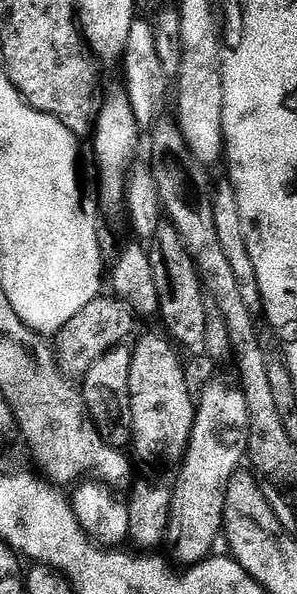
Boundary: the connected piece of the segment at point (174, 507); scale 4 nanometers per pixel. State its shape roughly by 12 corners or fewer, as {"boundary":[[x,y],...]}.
{"boundary":[[246,435],[186,448],[165,542],[205,563],[223,534],[226,482]]}

